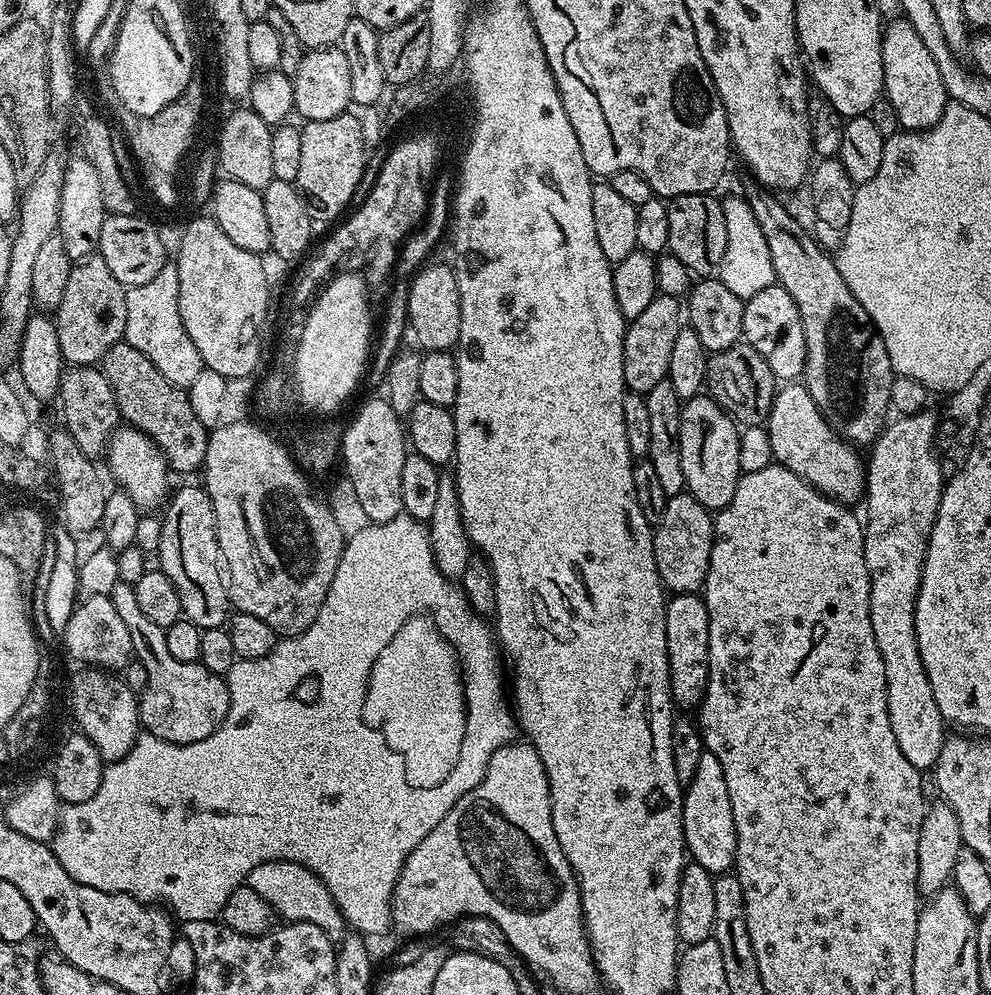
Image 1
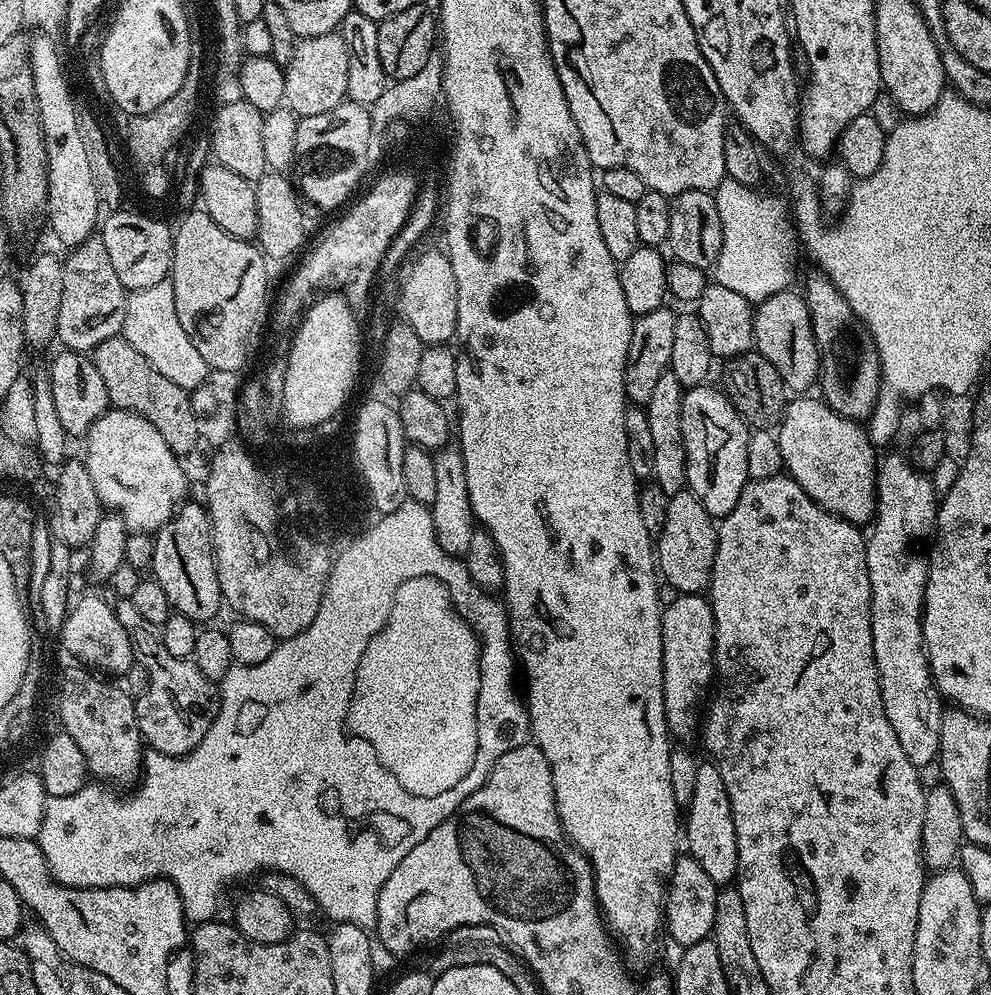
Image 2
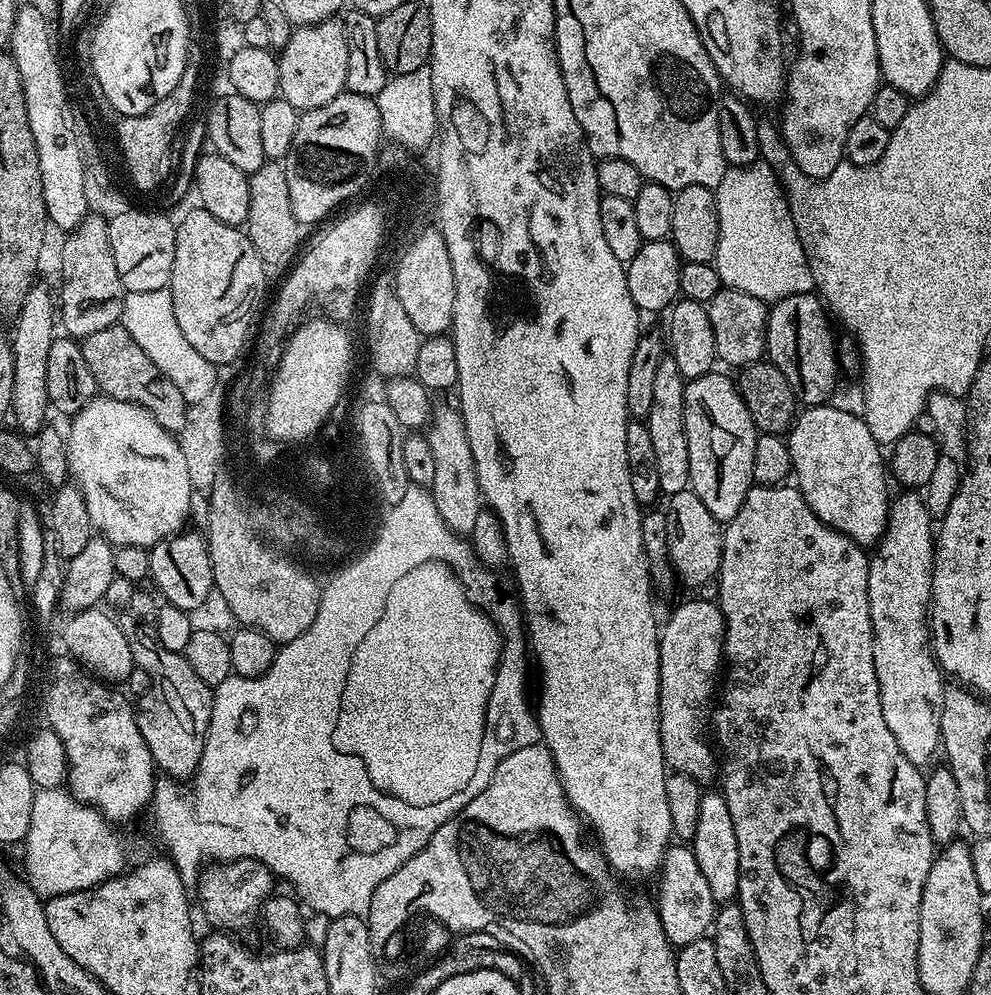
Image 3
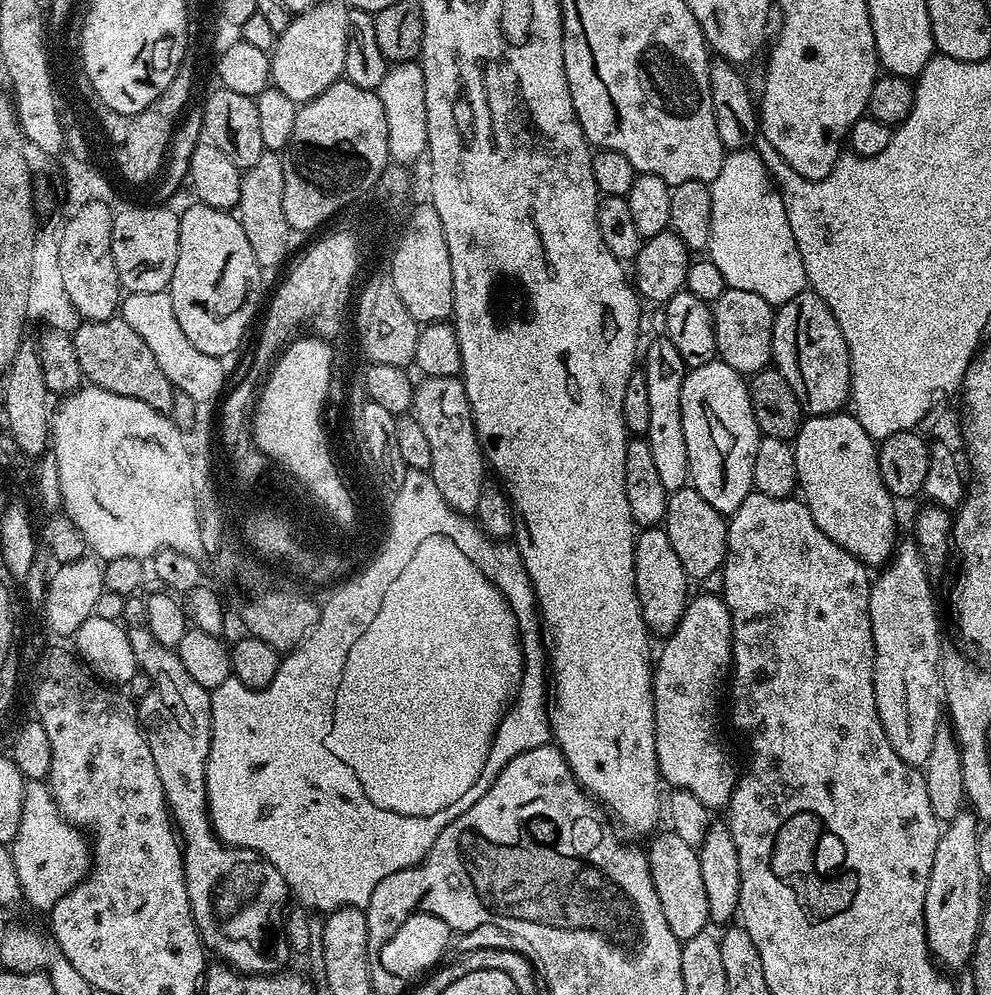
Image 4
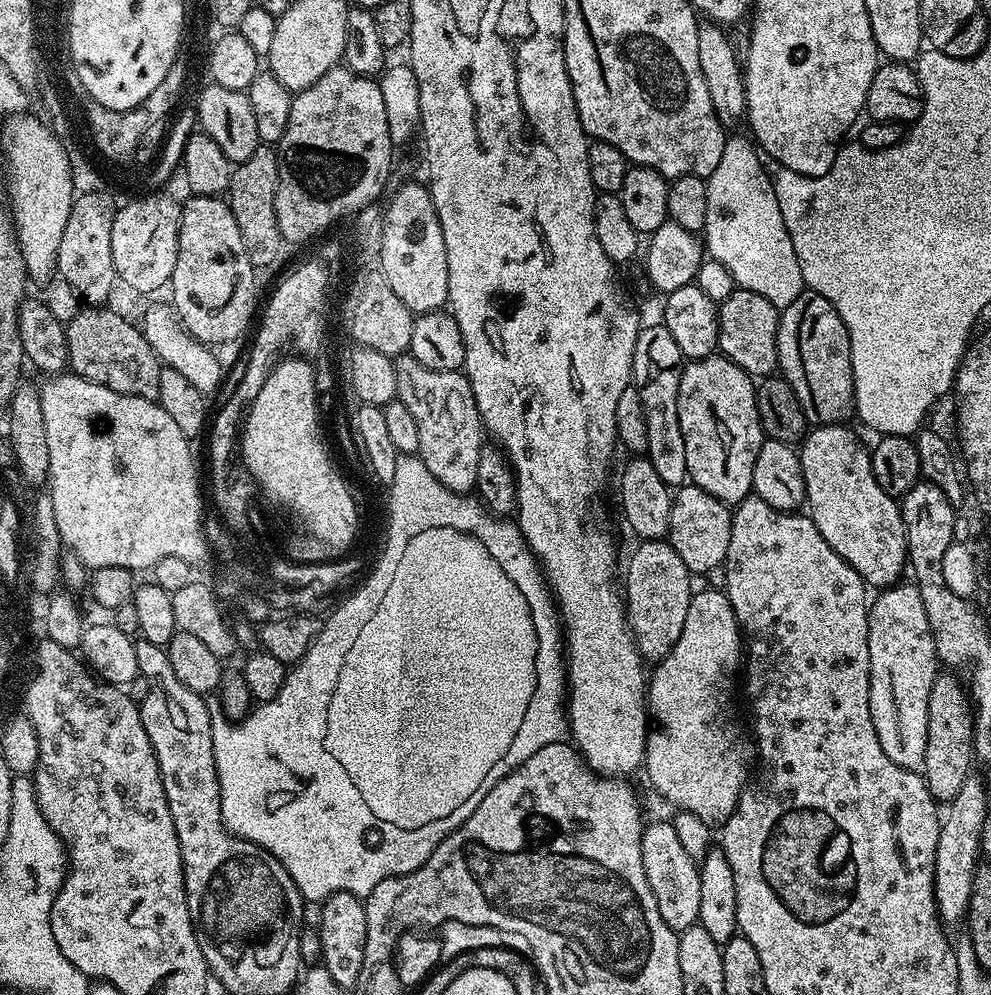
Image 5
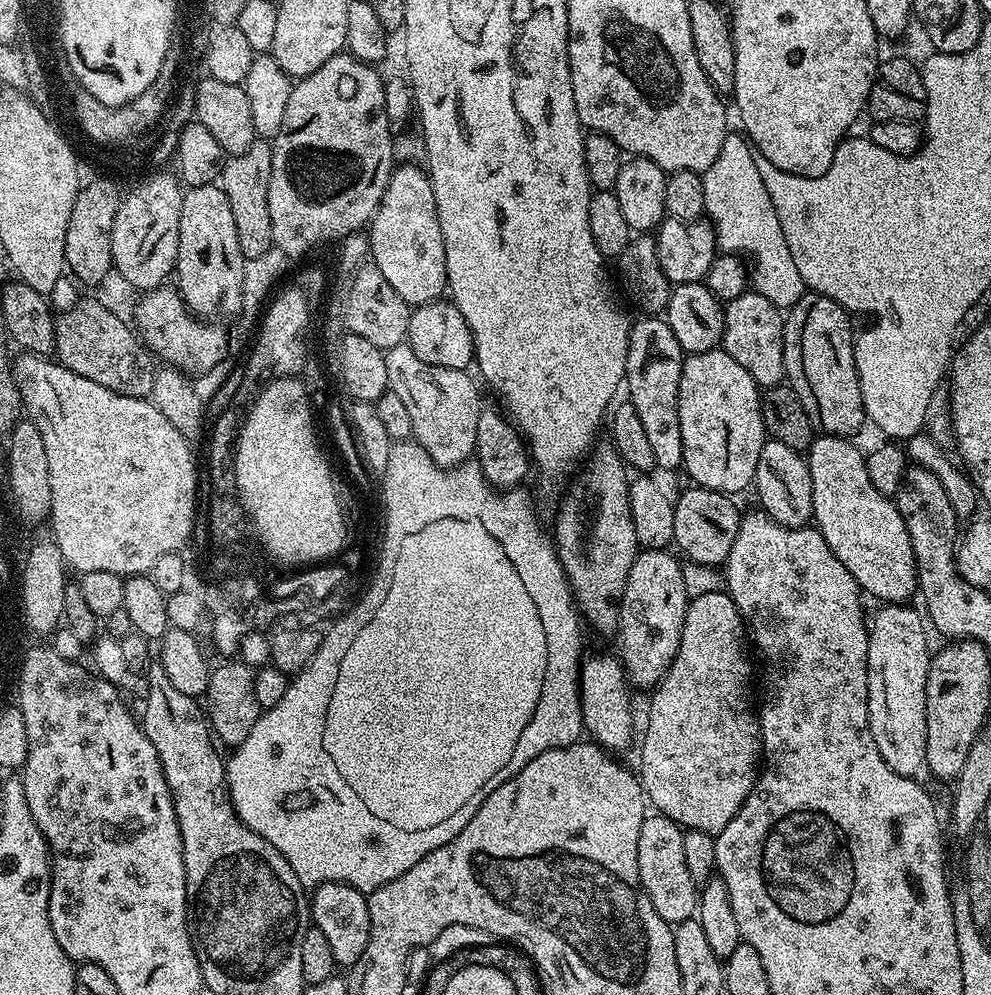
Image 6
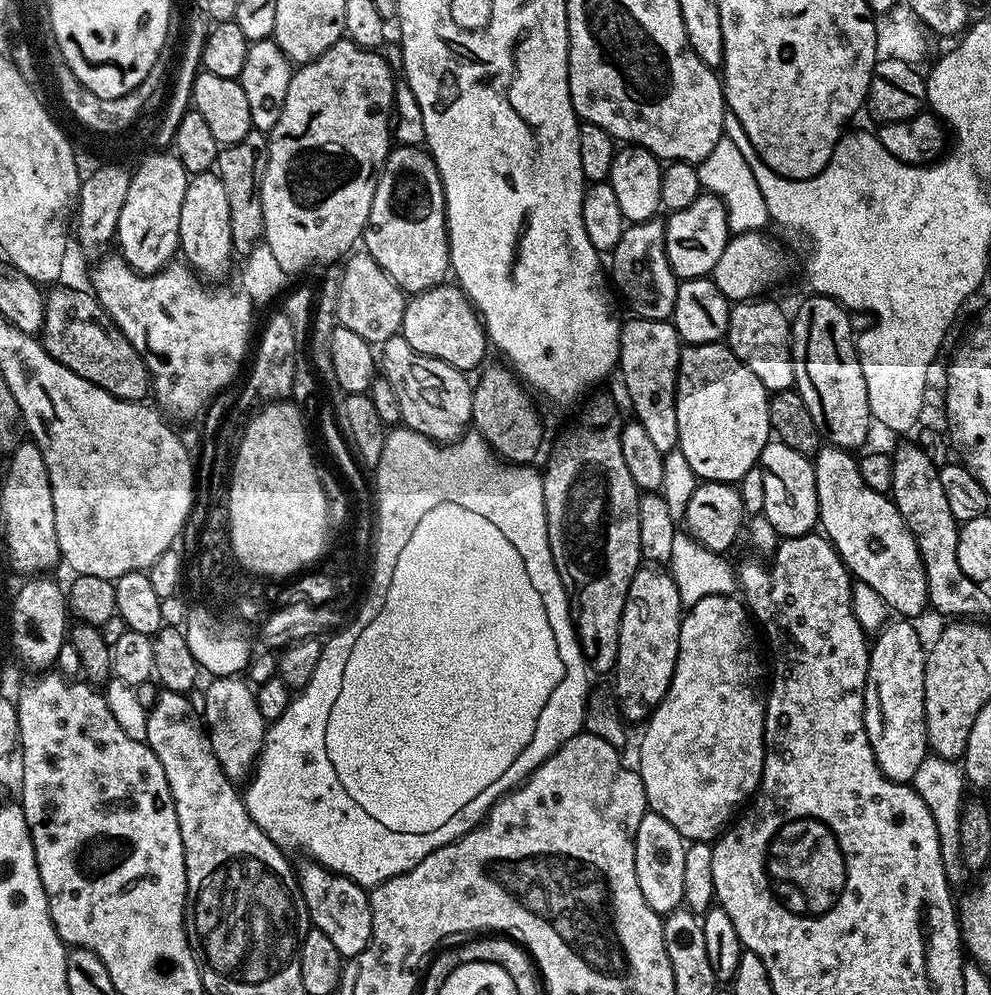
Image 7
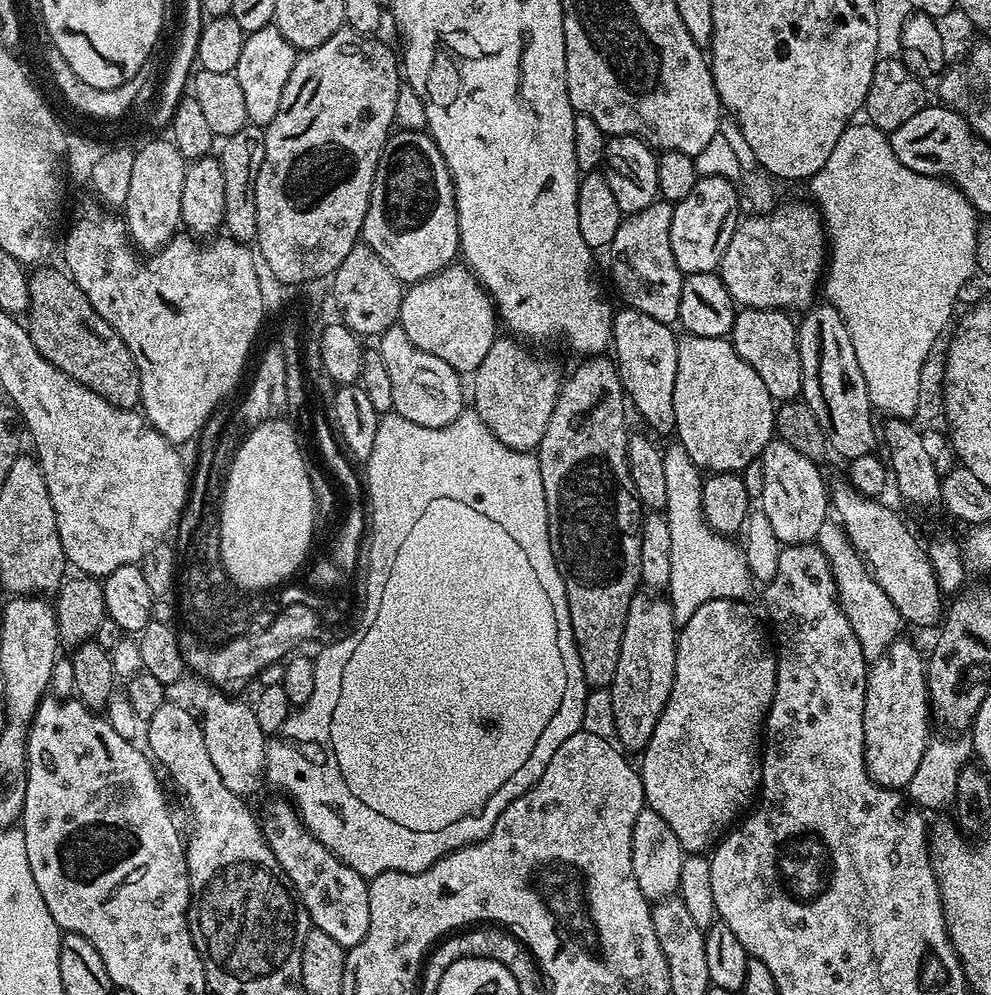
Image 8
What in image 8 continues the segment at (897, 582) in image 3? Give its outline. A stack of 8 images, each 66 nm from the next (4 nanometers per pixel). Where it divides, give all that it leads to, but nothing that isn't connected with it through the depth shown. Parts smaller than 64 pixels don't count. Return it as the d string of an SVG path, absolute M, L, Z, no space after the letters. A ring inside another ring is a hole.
M898 638L877 660L871 661L862 714L866 770L875 784L897 790L907 789L930 739L926 660L904 639Z

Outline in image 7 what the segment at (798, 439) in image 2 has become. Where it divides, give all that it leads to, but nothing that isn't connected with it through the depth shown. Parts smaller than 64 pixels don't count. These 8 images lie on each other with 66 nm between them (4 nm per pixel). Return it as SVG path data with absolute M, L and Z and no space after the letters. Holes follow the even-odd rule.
M821 447L814 457L816 466L816 485L818 486L818 510L820 511L819 527L827 536L832 547L840 555L840 561L847 566L849 573L859 583L870 586L886 602L886 606L897 617L917 618L929 607L928 583L922 558L918 554L916 535L909 530L902 514L898 514L896 503L885 493L870 490L862 482L859 459L847 448Z

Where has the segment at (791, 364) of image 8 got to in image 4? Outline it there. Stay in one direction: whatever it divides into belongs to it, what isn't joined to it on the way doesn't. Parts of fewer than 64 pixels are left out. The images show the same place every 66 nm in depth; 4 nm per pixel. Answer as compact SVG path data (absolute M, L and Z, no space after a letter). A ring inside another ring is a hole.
M725 287L712 306L716 355L726 366L734 366L742 374L755 374L772 364L772 331L774 307L759 294Z

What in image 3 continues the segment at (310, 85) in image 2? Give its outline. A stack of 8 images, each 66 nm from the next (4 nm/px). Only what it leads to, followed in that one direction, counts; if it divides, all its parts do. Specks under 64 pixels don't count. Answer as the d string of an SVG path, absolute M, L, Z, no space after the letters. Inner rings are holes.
M339 19L297 27L290 42L286 42L286 46L278 52L280 96L300 113L326 106L326 102L334 102L334 98L345 91L347 53L346 30Z

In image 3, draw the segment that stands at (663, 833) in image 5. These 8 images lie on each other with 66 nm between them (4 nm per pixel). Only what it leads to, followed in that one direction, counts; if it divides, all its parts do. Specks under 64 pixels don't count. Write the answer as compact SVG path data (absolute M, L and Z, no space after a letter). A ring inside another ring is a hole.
M684 842L673 843L664 852L664 860L660 863L658 881L660 880L660 904L658 911L662 930L666 930L666 938L677 949L685 948L690 942L705 939L709 935L712 922L716 918L718 907L714 894L710 894L710 885L702 875L702 869L698 867L698 858L694 858L691 847Z

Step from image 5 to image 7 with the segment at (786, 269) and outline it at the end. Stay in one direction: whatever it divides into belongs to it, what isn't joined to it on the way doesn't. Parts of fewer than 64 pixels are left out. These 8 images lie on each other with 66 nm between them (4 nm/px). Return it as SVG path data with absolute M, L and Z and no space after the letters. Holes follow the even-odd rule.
M724 135L718 140L713 150L702 163L697 165L701 187L713 196L719 197L727 210L728 229L733 233L761 231L769 223L766 202L763 201L758 182L754 179L754 172L743 157L739 141Z

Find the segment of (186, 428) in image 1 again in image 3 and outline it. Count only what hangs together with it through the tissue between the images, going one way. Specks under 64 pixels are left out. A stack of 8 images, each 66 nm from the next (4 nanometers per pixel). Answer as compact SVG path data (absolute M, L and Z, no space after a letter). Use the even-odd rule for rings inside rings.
M120 322L85 337L80 349L82 358L86 358L86 366L90 366L90 374L94 374L97 389L103 395L118 402L142 406L167 432L178 434L182 431L189 404L183 400L178 387L158 370L146 351L138 346Z

